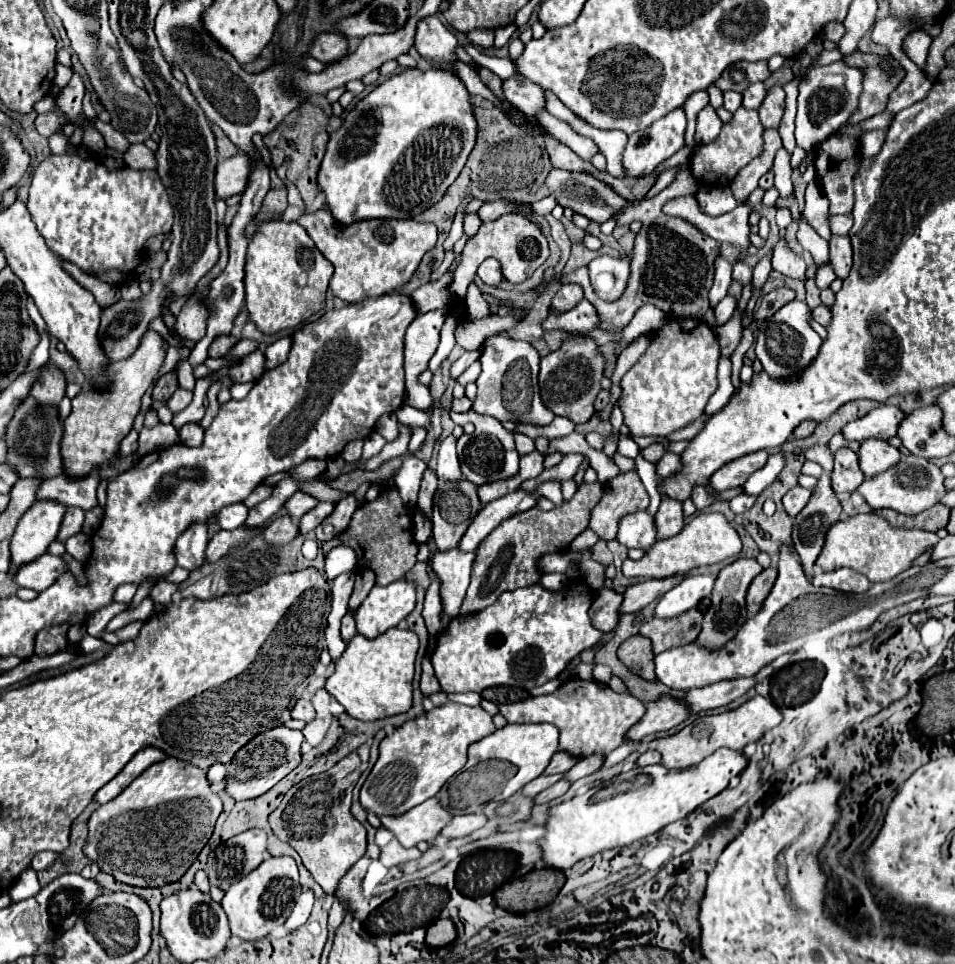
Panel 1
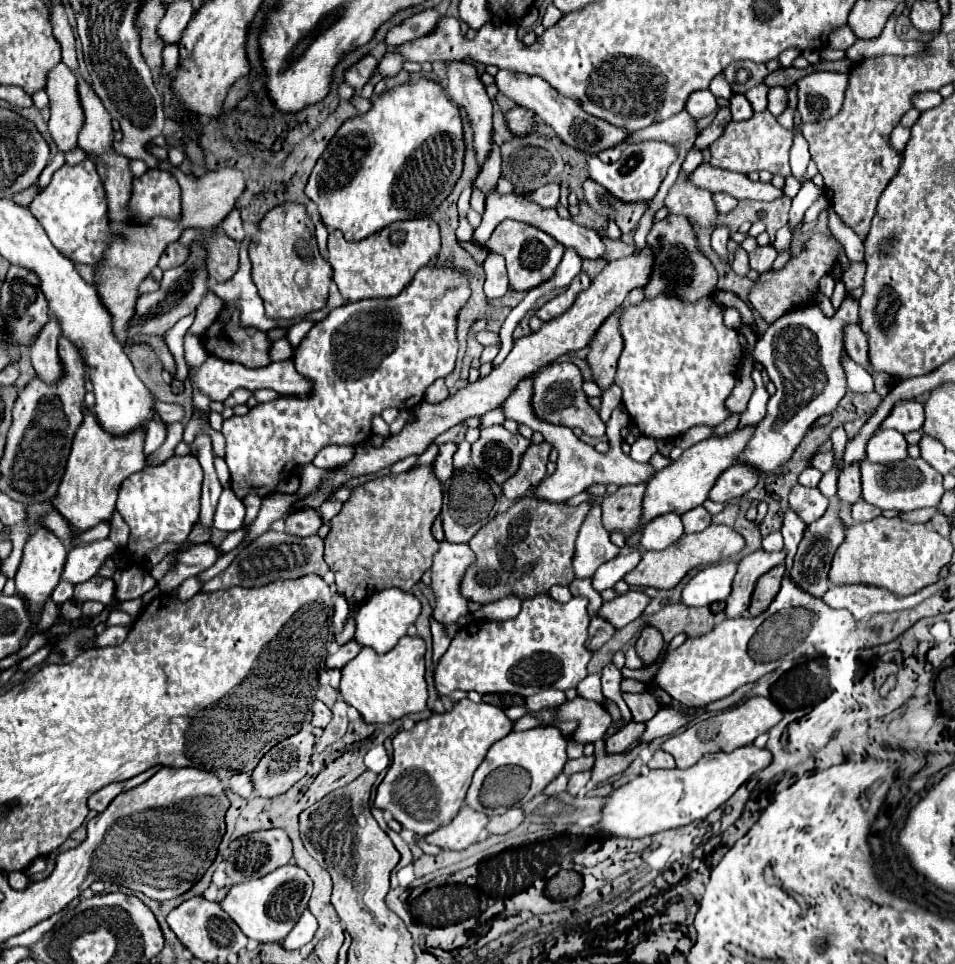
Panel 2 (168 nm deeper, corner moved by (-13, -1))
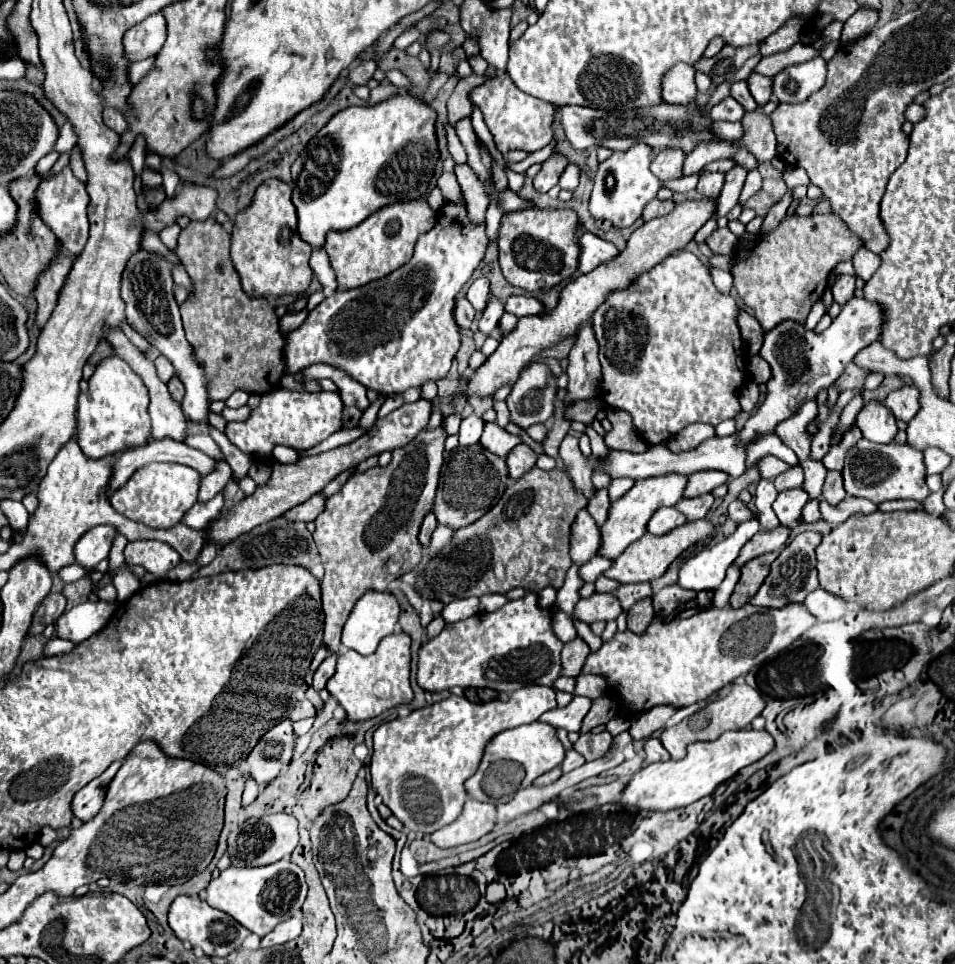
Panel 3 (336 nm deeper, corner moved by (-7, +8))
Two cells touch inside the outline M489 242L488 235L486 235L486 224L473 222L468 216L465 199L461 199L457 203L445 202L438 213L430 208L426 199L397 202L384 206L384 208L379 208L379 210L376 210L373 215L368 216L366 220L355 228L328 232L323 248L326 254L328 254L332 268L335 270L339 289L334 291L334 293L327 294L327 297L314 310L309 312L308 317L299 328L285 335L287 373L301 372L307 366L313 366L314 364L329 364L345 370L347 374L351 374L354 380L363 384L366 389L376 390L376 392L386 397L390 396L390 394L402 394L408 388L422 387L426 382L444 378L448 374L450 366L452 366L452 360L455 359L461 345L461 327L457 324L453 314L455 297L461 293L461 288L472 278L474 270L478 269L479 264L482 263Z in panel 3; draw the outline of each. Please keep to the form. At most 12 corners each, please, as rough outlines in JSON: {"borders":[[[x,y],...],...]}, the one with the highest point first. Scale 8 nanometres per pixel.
{"borders":[[[426,199],[397,202],[324,251],[339,289],[388,276],[436,224]],[[445,202],[412,258],[285,335],[287,373],[402,394],[444,378],[489,245]]]}

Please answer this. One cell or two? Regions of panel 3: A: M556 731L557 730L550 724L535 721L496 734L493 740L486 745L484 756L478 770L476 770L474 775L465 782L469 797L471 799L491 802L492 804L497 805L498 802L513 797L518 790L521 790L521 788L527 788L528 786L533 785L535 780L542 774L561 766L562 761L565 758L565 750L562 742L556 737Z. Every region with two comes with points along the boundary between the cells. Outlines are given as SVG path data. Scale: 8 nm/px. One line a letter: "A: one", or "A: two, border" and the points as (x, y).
A: one

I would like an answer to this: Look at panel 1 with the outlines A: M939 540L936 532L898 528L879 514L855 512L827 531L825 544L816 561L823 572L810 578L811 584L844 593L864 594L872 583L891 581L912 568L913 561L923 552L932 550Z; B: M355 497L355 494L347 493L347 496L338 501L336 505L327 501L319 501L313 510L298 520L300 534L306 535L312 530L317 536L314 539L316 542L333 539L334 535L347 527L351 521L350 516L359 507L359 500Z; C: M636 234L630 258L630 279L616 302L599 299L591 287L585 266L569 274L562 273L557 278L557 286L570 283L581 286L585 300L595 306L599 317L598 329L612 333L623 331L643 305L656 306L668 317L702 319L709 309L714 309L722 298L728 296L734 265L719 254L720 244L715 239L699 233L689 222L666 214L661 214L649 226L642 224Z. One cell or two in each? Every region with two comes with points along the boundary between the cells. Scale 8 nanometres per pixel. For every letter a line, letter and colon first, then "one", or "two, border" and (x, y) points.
A: two, border (823, 572), (838, 568), (850, 568), (862, 573), (872, 582)
B: two, border (335, 505), (331, 513), (313, 530)
C: two, border (718, 252), (713, 260), (713, 277), (707, 293), (707, 299), (711, 308)

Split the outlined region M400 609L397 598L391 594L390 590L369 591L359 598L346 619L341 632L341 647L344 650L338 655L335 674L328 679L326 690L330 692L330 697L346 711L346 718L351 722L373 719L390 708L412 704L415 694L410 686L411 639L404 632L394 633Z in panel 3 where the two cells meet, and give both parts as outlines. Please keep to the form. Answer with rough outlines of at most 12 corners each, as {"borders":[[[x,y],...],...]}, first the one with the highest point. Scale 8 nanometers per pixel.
{"borders":[[[390,590],[359,598],[341,647],[370,656],[394,633],[401,606]],[[410,636],[339,653],[326,690],[349,721],[412,704]]]}

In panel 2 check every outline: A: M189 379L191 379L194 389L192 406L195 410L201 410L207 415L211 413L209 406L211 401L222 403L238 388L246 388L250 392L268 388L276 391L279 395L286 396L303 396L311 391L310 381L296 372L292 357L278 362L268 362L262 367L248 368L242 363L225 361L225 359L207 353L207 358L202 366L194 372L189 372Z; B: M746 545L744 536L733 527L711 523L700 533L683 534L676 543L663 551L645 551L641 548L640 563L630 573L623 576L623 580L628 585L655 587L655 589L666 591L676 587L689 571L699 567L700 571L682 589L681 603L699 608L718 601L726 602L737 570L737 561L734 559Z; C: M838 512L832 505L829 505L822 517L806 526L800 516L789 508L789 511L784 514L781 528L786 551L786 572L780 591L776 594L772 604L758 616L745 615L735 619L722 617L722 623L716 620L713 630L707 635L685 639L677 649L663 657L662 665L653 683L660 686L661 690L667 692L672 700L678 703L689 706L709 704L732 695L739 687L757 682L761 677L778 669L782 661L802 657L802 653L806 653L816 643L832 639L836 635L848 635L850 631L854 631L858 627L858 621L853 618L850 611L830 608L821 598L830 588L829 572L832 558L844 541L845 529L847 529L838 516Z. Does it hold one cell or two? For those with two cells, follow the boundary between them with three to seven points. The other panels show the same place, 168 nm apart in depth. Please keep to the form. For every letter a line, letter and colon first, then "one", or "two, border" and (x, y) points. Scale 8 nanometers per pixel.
A: one
B: two, border (733, 560), (707, 564), (700, 568)
C: two, border (806, 526), (797, 545), (789, 572), (791, 578), (801, 588), (820, 597)

